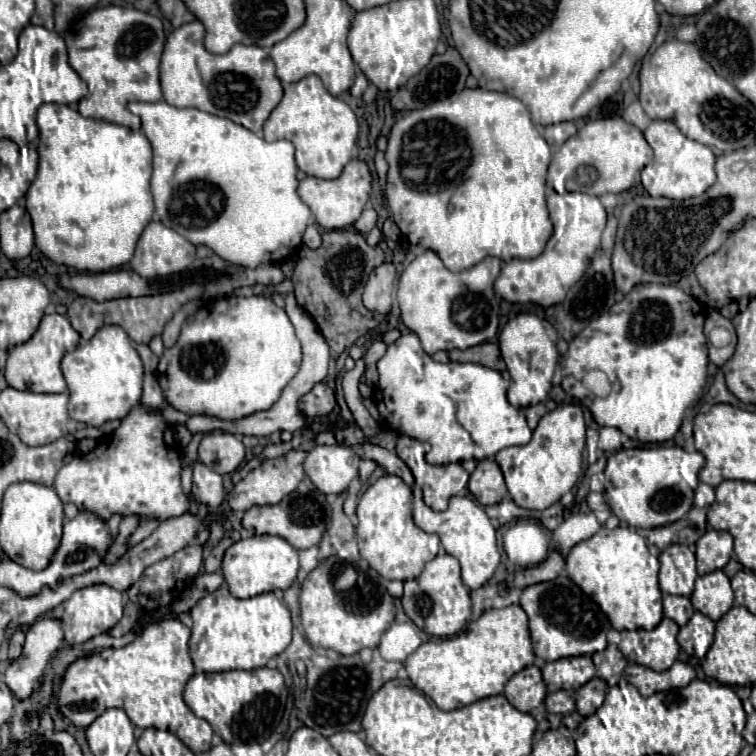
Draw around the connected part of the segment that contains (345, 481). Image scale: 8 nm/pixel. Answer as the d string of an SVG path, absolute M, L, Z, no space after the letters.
M322 445L308 453L304 471L322 493L340 495L358 475L358 463L360 457L356 457L352 449L342 445Z

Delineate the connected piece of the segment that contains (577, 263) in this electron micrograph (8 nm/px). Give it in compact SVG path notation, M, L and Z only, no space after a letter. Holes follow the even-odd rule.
M550 193L548 211L554 223L554 233L542 255L530 261L512 259L508 261L496 283L494 291L510 303L536 303L542 307L552 307L560 303L568 289L578 283L584 275L594 251L601 246L601 237L609 221L617 221L624 205L613 205L613 193L604 193L600 197L586 193ZM617 209L617 211L616 211Z

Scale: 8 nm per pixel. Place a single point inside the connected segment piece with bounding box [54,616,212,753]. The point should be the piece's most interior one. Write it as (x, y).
(146, 678)

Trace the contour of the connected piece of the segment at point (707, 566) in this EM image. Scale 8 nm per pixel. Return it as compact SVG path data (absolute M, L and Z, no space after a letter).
M708 529L696 543L698 573L710 573L722 569L732 555L732 537L726 531Z

